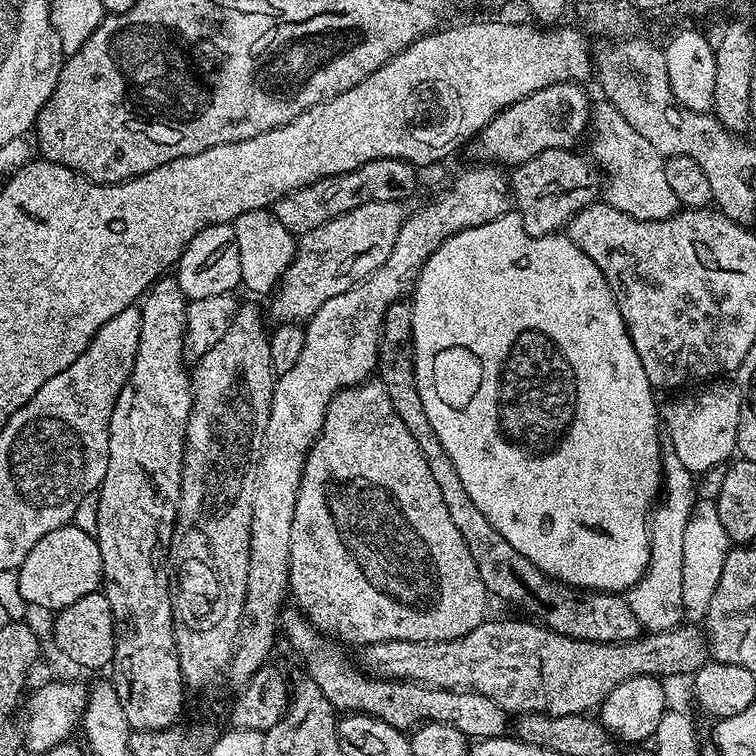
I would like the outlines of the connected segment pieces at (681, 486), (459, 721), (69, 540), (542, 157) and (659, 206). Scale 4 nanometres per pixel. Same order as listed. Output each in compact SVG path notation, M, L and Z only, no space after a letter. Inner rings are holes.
M670 450L665 451L662 456L662 499L651 513L648 530L652 557L642 578L626 593L630 610L634 610L634 618L638 618L645 633L665 632L685 619L682 606L682 534L698 499L692 480L694 473L682 466L682 458Z
M288 606L280 613L279 631L288 644L308 660L307 679L313 680L322 694L340 714L361 712L373 716L401 730L412 730L429 720L441 720L452 724L469 738L493 740L509 731L510 716L490 698L477 692L449 692L446 688L430 688L413 684L410 680L378 680L354 666L335 648L329 637L319 632L307 616L295 607ZM333 644L333 645L332 645ZM509 720L509 724L508 724ZM508 728L508 729L507 729Z
M75 523L50 530L20 564L18 569L22 598L33 609L59 610L78 602L86 594L101 587L104 571L102 554L95 535L79 529Z
M559 148L544 150L510 174L509 187L513 205L523 218L523 228L530 237L549 236L561 231L574 213L593 203L600 192L600 176L593 163L577 151Z
M600 102L597 108L595 105L591 109L590 140L591 136L590 156L602 173L602 196L610 206L639 220L669 220L675 212L681 211L674 189L666 182L665 157L660 156L612 104Z

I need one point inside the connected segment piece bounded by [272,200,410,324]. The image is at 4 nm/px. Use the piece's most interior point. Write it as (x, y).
(329, 259)

